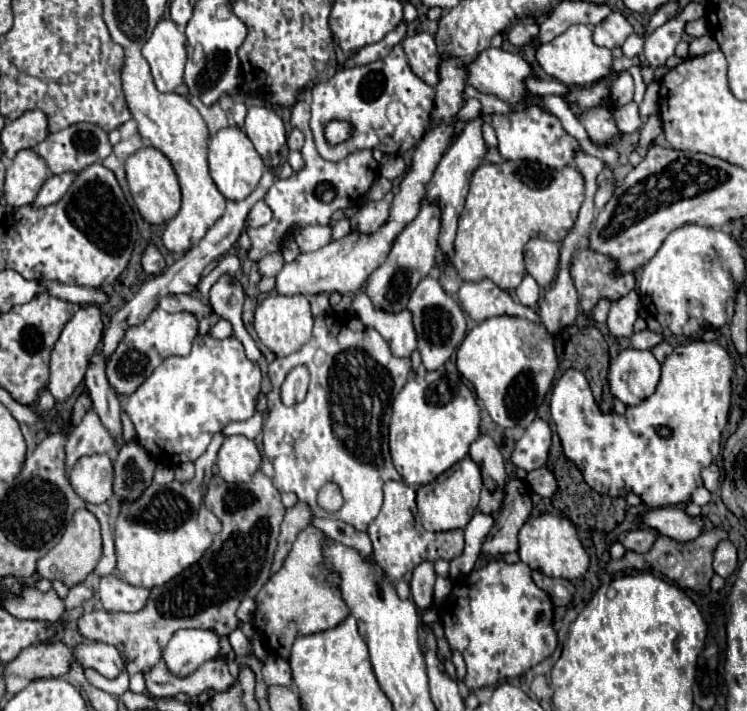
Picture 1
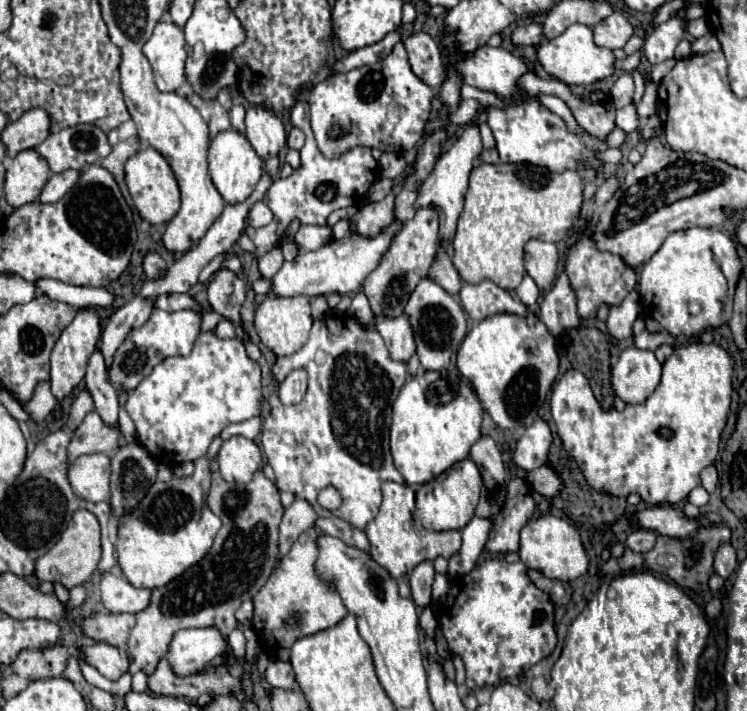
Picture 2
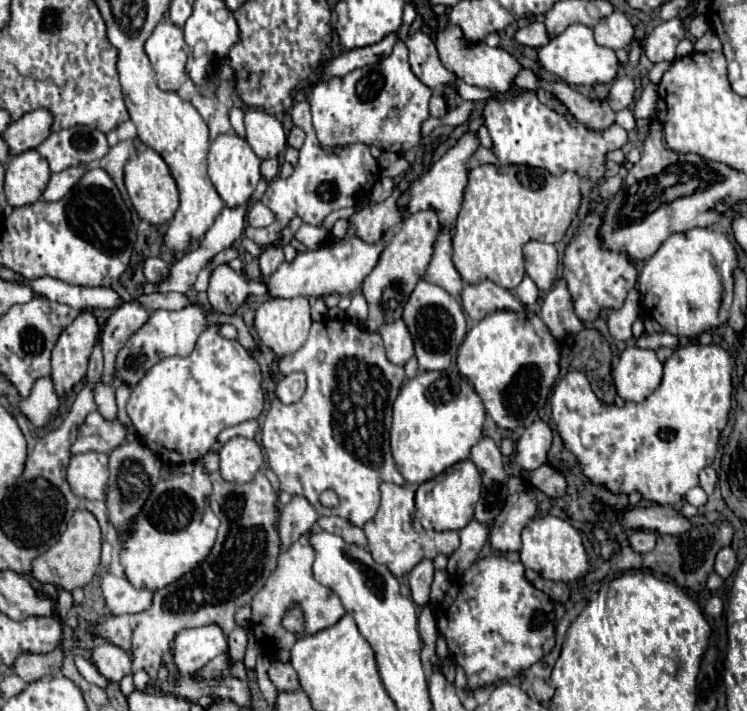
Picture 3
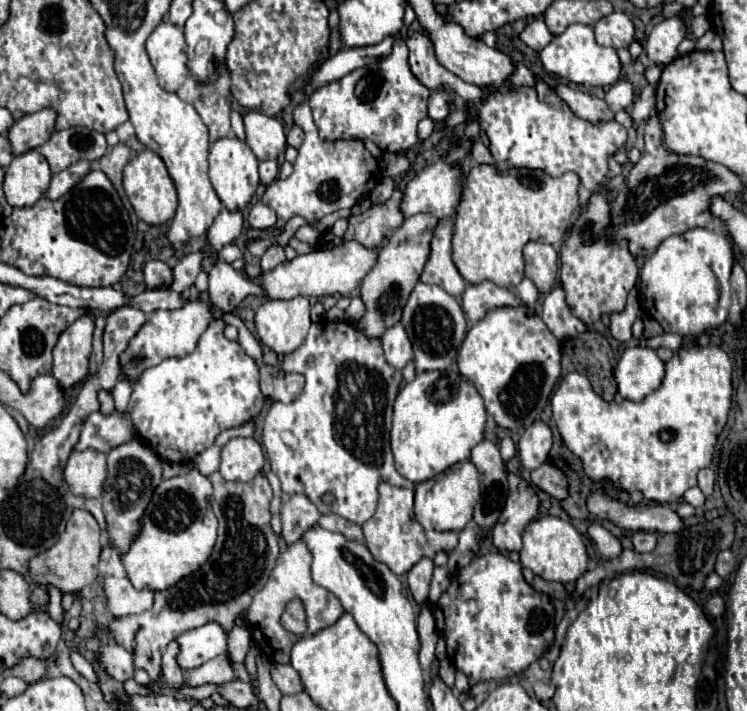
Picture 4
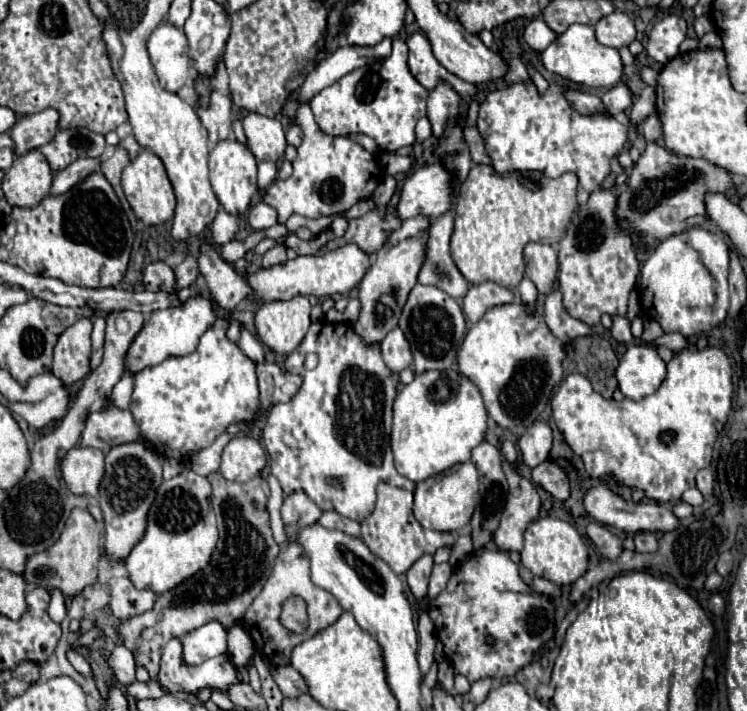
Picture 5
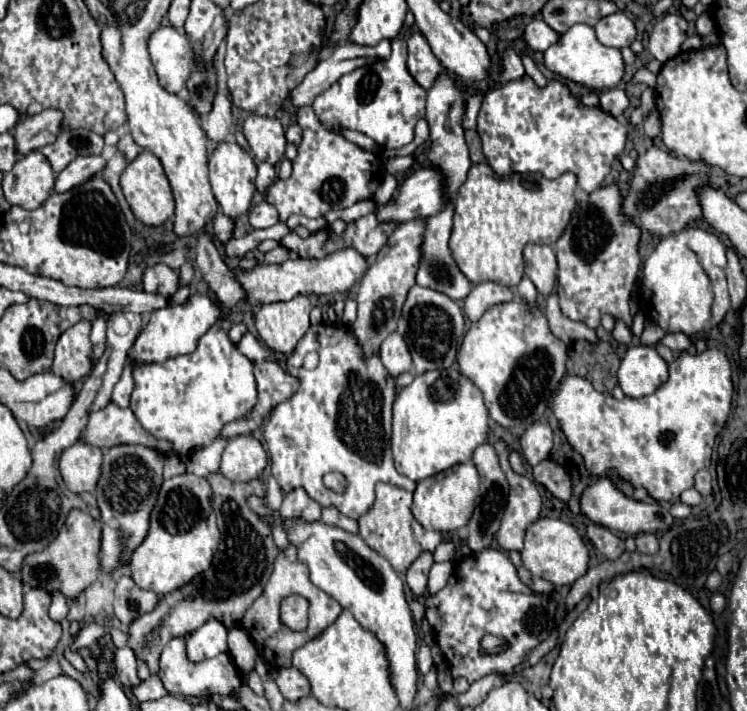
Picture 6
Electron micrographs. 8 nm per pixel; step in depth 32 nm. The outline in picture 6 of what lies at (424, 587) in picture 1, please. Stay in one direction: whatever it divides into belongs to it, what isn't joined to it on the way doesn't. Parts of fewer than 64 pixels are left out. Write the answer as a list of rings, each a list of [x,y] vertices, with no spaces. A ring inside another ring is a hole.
[[[422,552],[406,570],[406,582],[410,586],[410,590],[414,592],[414,596],[424,596],[426,588],[428,588],[428,572],[432,568],[434,560],[432,560],[432,552]]]

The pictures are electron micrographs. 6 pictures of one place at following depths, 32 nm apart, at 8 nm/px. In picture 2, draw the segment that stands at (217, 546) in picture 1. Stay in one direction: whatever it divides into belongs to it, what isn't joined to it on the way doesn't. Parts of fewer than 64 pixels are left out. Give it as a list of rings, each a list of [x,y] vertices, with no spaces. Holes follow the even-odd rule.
[[[262,470],[254,474],[254,480],[248,484],[230,484],[222,480],[218,472],[212,474],[212,490],[206,500],[208,508],[222,518],[222,528],[216,534],[214,546],[210,552],[204,556],[202,562],[198,562],[194,568],[172,580],[170,584],[152,590],[152,602],[146,610],[138,614],[92,614],[90,618],[84,620],[82,630],[86,636],[94,640],[108,642],[120,650],[124,650],[130,658],[130,674],[136,674],[138,670],[144,670],[146,674],[152,674],[156,670],[156,664],[164,658],[168,644],[174,636],[174,632],[182,628],[206,628],[206,626],[216,626],[224,636],[228,636],[236,628],[236,618],[234,612],[240,608],[244,600],[250,600],[258,594],[258,590],[266,584],[268,576],[272,574],[278,558],[278,524],[282,520],[282,504],[280,504],[280,494],[276,486],[264,476]]]

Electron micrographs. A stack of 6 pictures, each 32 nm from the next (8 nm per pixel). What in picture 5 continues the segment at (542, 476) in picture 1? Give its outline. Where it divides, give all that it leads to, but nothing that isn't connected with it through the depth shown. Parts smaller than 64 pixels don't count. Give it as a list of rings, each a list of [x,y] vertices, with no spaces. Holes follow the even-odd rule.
[[[552,460],[538,464],[532,470],[532,480],[558,500],[566,500],[570,496],[570,482],[568,482],[566,472],[558,464],[554,464]]]

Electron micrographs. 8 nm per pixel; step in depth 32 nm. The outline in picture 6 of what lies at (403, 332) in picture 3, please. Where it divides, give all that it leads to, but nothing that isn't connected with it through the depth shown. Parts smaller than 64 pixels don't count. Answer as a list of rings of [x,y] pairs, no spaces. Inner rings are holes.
[[[398,332],[390,334],[382,342],[380,360],[382,360],[384,368],[388,370],[388,374],[392,378],[398,378],[404,372],[412,372],[412,358],[410,358],[408,346],[406,346],[406,342],[402,340],[402,336]]]

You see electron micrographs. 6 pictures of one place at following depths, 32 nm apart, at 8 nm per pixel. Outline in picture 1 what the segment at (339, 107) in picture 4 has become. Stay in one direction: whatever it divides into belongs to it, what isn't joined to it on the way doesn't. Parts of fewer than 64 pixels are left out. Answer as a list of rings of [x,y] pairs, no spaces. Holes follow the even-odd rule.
[[[400,44],[384,60],[376,60],[366,66],[338,70],[330,80],[320,82],[312,88],[312,120],[310,128],[314,134],[316,148],[326,160],[342,160],[360,148],[380,148],[382,152],[404,154],[422,140],[434,108],[436,90],[422,82],[410,70]],[[332,120],[344,120],[352,126],[352,136],[340,144],[328,144],[324,128]]]

